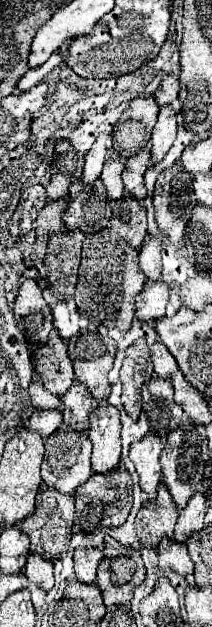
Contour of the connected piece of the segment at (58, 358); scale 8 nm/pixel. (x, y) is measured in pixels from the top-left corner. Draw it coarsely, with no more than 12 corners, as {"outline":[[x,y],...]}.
{"outline":[[55,329],[35,347],[33,367],[45,389],[63,397],[73,385],[67,345]]}

